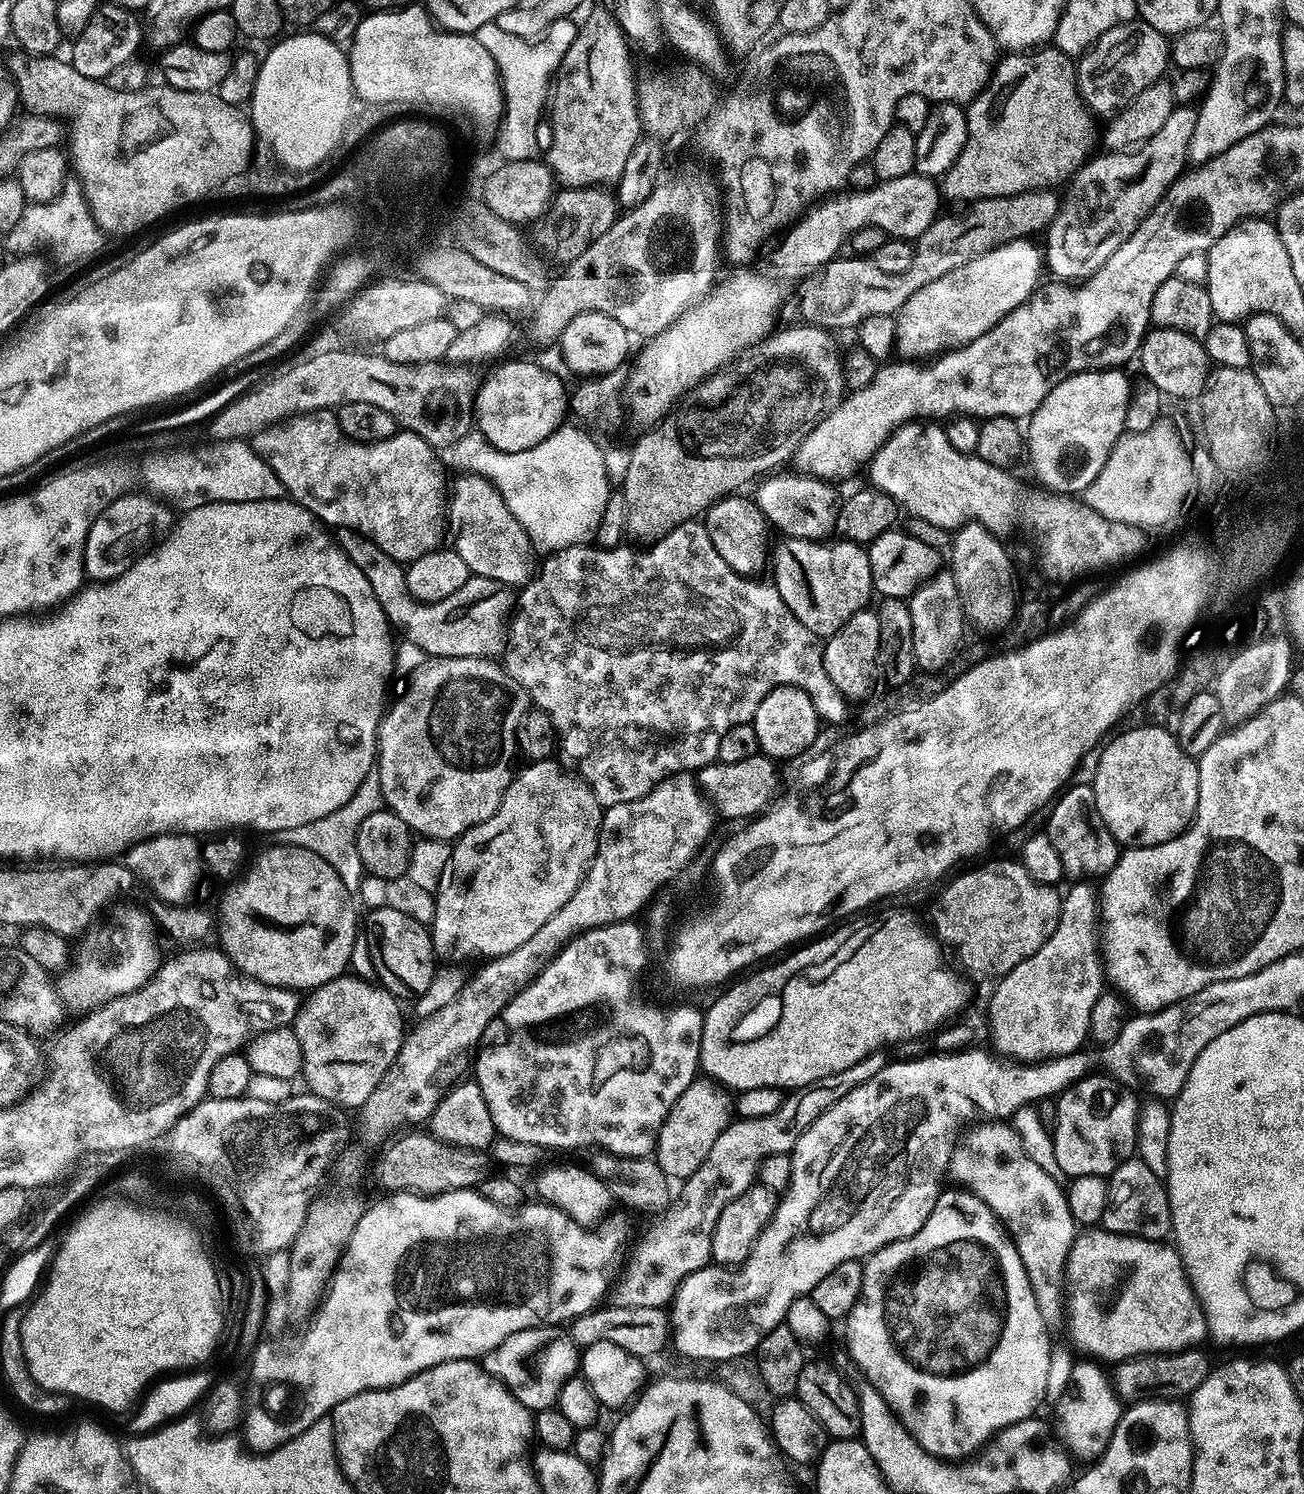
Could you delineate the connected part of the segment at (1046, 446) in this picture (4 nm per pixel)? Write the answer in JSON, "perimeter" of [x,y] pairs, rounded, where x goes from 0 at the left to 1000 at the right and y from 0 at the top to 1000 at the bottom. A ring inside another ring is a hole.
{"perimeter":[[[847,248],[824,250],[821,253],[811,256],[811,258],[808,258],[808,261],[805,261],[805,264],[802,264],[799,272],[796,272],[796,274],[791,276],[787,284],[787,305],[789,309],[791,307],[791,313],[794,315],[795,320],[801,323],[801,327],[814,331],[830,331],[833,328],[833,325],[836,325],[836,323],[839,323],[839,320],[842,320],[845,312],[848,312],[848,307],[851,307],[851,301],[854,301],[854,299],[863,288],[865,270],[869,264],[869,258],[867,256],[865,257],[864,253],[860,250],[861,248],[859,248]]]}

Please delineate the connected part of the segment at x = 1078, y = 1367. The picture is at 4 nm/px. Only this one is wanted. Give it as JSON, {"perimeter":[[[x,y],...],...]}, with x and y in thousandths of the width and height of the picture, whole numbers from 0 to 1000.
{"perimeter":[[[840,912],[831,912],[834,913],[823,912],[822,926],[820,926],[819,930],[814,933],[814,936],[808,940],[808,945],[810,945],[808,959],[812,966],[825,977],[827,976],[831,977],[831,979],[840,979],[847,974],[848,968],[854,960],[854,954],[857,954],[860,938],[854,930],[850,920],[844,916],[846,915]]]}

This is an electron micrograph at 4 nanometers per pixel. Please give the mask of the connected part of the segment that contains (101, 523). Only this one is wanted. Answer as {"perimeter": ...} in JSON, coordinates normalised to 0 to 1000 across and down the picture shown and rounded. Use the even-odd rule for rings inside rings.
{"perimeter":[[[96,331],[87,335],[69,353],[64,369],[64,382],[71,388],[81,389],[92,386],[132,355],[133,341],[128,337],[113,331],[101,331]]]}

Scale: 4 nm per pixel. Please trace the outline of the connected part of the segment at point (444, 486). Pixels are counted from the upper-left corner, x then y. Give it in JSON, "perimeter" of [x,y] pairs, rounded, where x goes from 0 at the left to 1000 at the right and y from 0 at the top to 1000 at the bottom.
{"perimeter":[[[245,274],[240,275],[238,277],[227,277],[220,282],[212,282],[208,285],[203,286],[202,288],[196,290],[195,299],[199,303],[199,306],[209,313],[210,317],[213,317],[219,330],[223,334],[232,338],[235,341],[238,341],[242,344],[243,348],[248,349],[249,351],[254,352],[255,354],[269,353],[275,356],[276,358],[281,359],[293,369],[299,371],[299,373],[308,376],[315,376],[324,373],[324,371],[334,369],[335,367],[341,363],[340,350],[343,348],[344,350],[345,348],[345,323],[344,325],[344,319],[340,317],[340,311],[334,306],[336,305],[335,301],[332,298],[327,297],[321,290],[312,288],[307,288],[304,288],[303,292],[298,292],[295,295],[287,295],[285,296],[271,295],[270,293],[261,287],[261,282],[257,275]]]}

